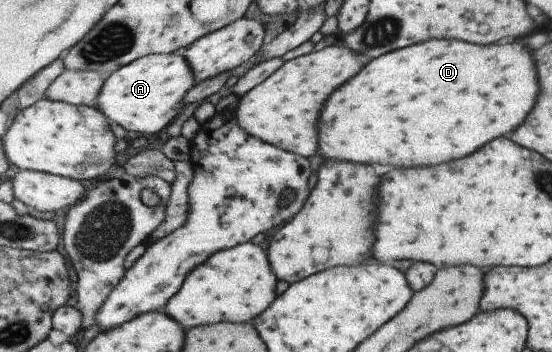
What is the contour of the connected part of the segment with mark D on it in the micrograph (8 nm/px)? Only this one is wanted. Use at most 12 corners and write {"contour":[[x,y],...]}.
{"contour":[[432,39],[326,103],[326,159],[436,167],[524,123],[526,45]]}

